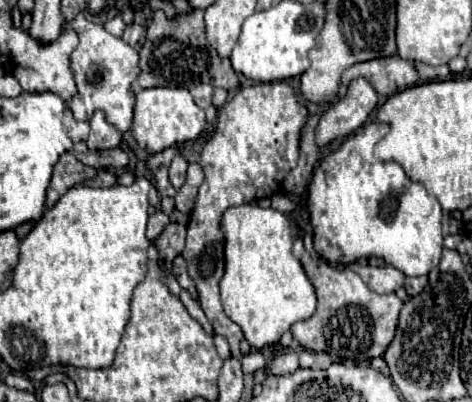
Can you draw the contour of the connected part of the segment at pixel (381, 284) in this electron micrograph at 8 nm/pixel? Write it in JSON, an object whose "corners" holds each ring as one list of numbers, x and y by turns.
{"corners":[[353,265,353,269,361,275,361,279,367,283,367,287,373,289,375,293,393,293,405,281,405,275,391,265,387,265,387,267]]}

